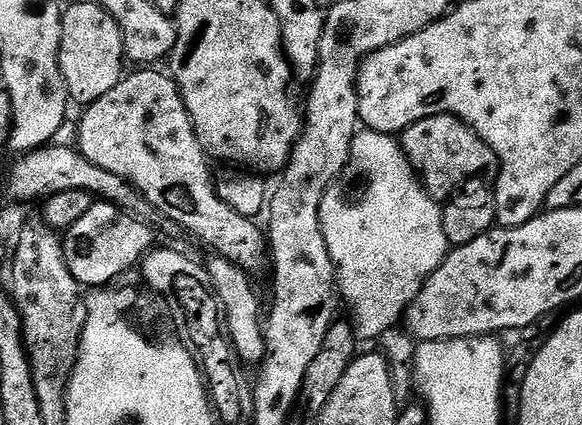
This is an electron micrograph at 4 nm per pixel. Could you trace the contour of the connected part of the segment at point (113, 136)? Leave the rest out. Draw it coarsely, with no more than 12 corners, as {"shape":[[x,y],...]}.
{"shape":[[135,69],[77,150],[256,273],[269,244],[215,190],[179,86]]}

